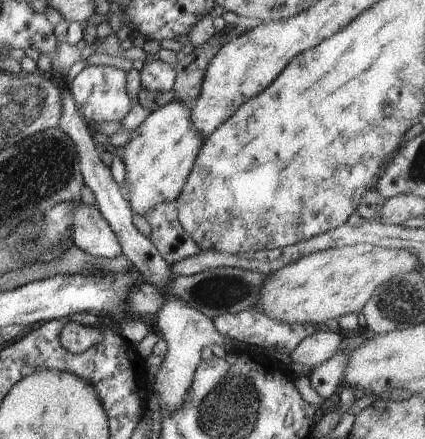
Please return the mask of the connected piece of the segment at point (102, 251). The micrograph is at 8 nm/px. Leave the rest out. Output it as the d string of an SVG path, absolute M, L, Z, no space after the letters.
M71 202L72 244L81 248L83 252L101 258L122 257L122 248L99 209L94 205Z

